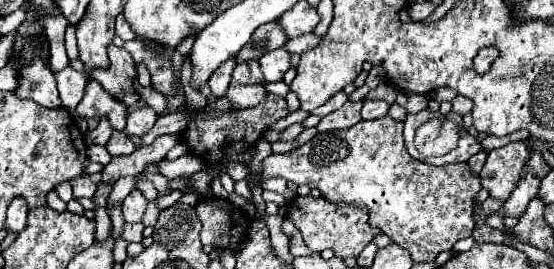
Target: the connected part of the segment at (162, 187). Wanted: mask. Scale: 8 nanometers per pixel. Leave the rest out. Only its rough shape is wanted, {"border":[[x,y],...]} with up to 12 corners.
{"border":[[145,172],[143,175],[153,183],[160,195],[168,195],[168,178]]}

